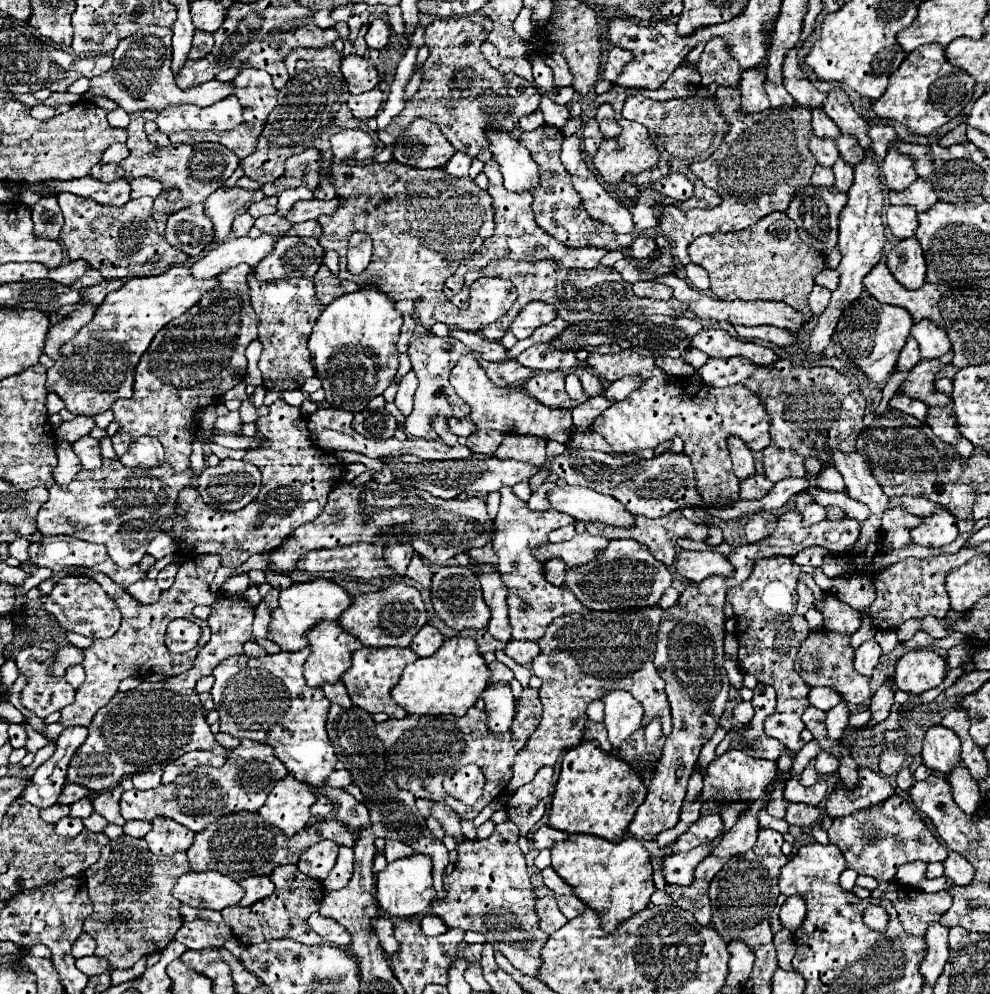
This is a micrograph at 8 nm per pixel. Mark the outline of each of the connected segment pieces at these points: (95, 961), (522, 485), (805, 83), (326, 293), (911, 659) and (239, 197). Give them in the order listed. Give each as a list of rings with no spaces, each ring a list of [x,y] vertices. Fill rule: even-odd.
[[[84,956],[80,960],[76,960],[76,966],[88,974],[88,976],[100,976],[102,972],[110,972],[110,962],[104,960],[104,958],[98,958],[98,956]]]
[[[525,479],[518,484],[512,486],[513,493],[524,502],[528,502],[532,495],[532,491],[529,485],[529,479]]]
[[[796,48],[788,50],[788,54],[786,54],[786,58],[784,58],[784,68],[782,68],[782,72],[784,72],[784,88],[792,94],[792,98],[794,98],[798,104],[806,106],[808,110],[820,108],[820,106],[824,104],[824,96],[826,96],[826,94],[822,94],[822,92],[808,80],[808,76],[802,72],[800,62],[798,62],[798,52],[796,52]]]
[[[326,266],[318,268],[314,276],[314,286],[316,286],[316,296],[322,304],[330,304],[332,300],[344,294],[344,288],[340,286],[340,278],[334,276]]]
[[[912,650],[896,664],[894,686],[908,694],[936,688],[946,676],[946,660],[934,650]]]
[[[222,186],[212,196],[208,196],[204,202],[204,210],[206,210],[206,216],[214,220],[216,240],[224,240],[230,234],[232,220],[238,214],[244,214],[250,204],[262,198],[264,193],[261,189],[252,192],[238,186]]]

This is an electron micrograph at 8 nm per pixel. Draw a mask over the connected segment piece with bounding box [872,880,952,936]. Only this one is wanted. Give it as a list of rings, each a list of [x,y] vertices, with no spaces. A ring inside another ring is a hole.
[[[896,880],[882,882],[876,890],[872,890],[872,896],[890,898],[898,912],[898,920],[902,922],[906,932],[914,936],[924,936],[928,924],[938,922],[952,904],[952,896],[948,890],[926,894],[918,888],[908,888],[908,884],[900,884]]]

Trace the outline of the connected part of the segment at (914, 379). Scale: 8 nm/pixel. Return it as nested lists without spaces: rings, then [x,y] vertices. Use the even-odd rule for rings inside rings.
[[[950,350],[950,352],[946,352],[946,354],[944,354],[942,358],[938,358],[938,360],[920,360],[920,362],[912,368],[910,378],[902,384],[904,394],[922,400],[922,402],[928,404],[928,406],[952,408],[952,398],[946,396],[946,394],[934,392],[934,386],[932,386],[934,374],[940,372],[944,366],[948,366],[948,364],[952,362],[952,356],[954,356],[954,352]]]

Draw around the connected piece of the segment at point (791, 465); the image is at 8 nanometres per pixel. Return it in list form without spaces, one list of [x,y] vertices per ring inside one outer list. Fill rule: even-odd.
[[[742,356],[736,358],[728,358],[728,360],[716,360],[716,358],[708,358],[706,366],[698,368],[698,376],[712,386],[732,386],[732,384],[744,384],[746,388],[752,388],[754,392],[758,392],[760,400],[766,404],[768,414],[772,418],[770,422],[770,436],[772,442],[768,448],[762,450],[762,464],[764,464],[764,472],[772,482],[784,480],[784,478],[806,478],[806,460],[808,458],[816,458],[822,462],[822,466],[832,466],[832,452],[840,450],[840,452],[854,452],[854,444],[856,438],[862,430],[862,418],[864,418],[864,410],[866,410],[866,398],[860,392],[860,388],[848,380],[842,372],[828,368],[828,366],[796,366],[788,360],[776,360],[770,366],[758,366],[752,364],[750,360],[744,360]],[[816,450],[824,450],[828,460],[824,462],[822,458],[818,458]]]

